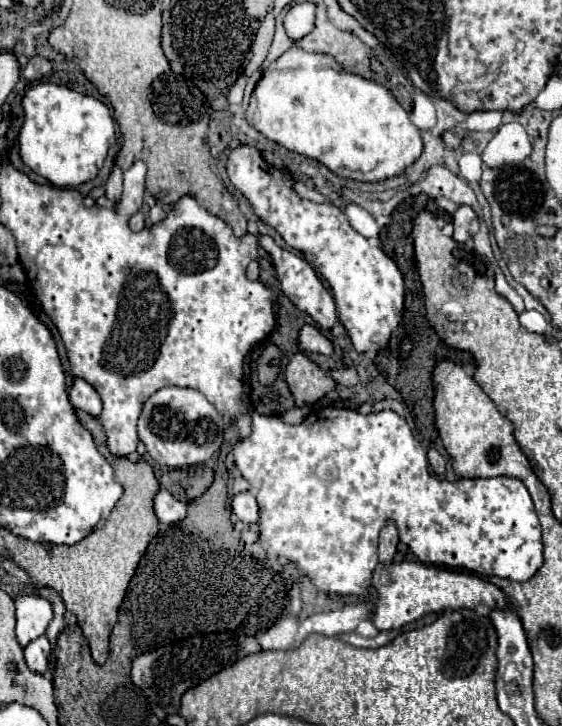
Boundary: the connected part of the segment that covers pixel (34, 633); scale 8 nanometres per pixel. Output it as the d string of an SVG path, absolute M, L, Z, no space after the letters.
M19 596L15 598L15 608L17 608L15 634L17 634L17 642L25 648L31 640L45 634L53 618L53 612L51 612L51 604L39 596Z

